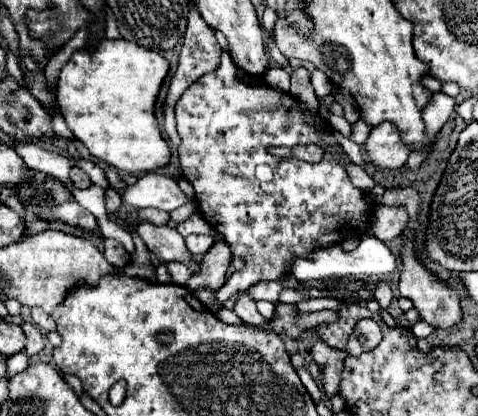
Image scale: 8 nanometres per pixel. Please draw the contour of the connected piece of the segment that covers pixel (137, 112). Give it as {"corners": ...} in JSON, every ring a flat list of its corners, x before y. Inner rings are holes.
{"corners":[[104,39,94,53,76,51,70,61,62,67,60,79,56,85,56,99,60,105,60,113,72,129,74,137,82,141,88,151,100,159,110,163,112,167,126,173,152,173,170,163,170,147,162,139,158,121,154,117,154,105,158,91,162,87,164,77,168,75,170,63,160,53,132,45,132,41,110,41]]}

